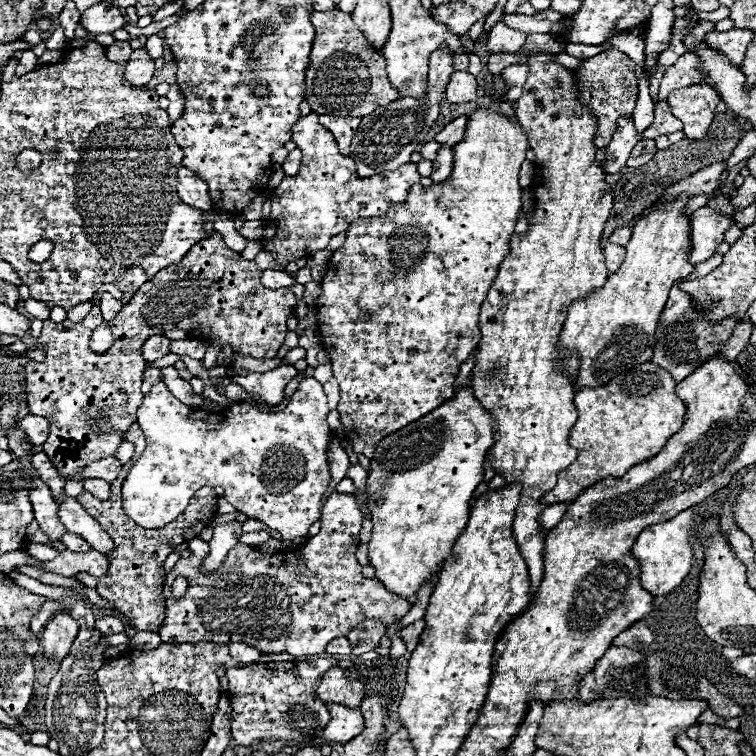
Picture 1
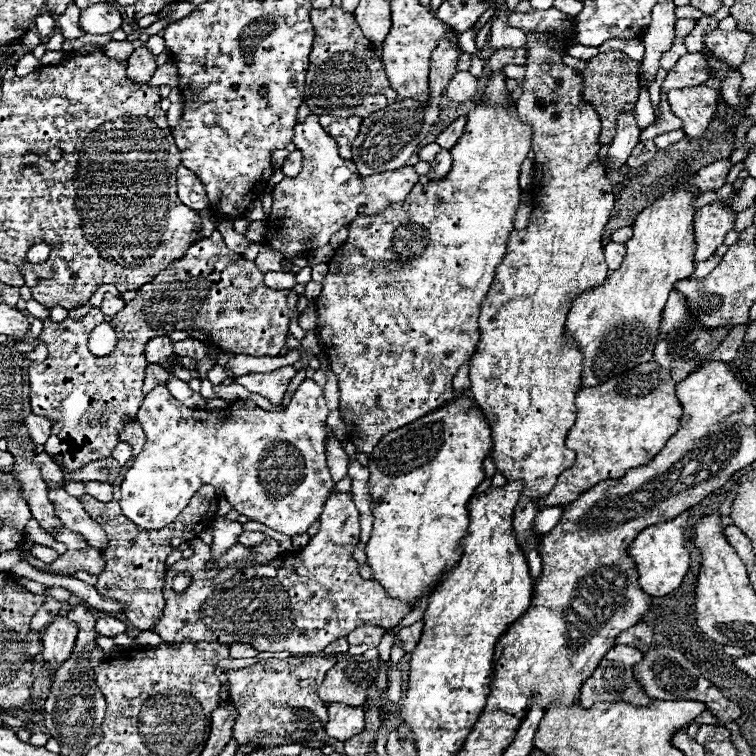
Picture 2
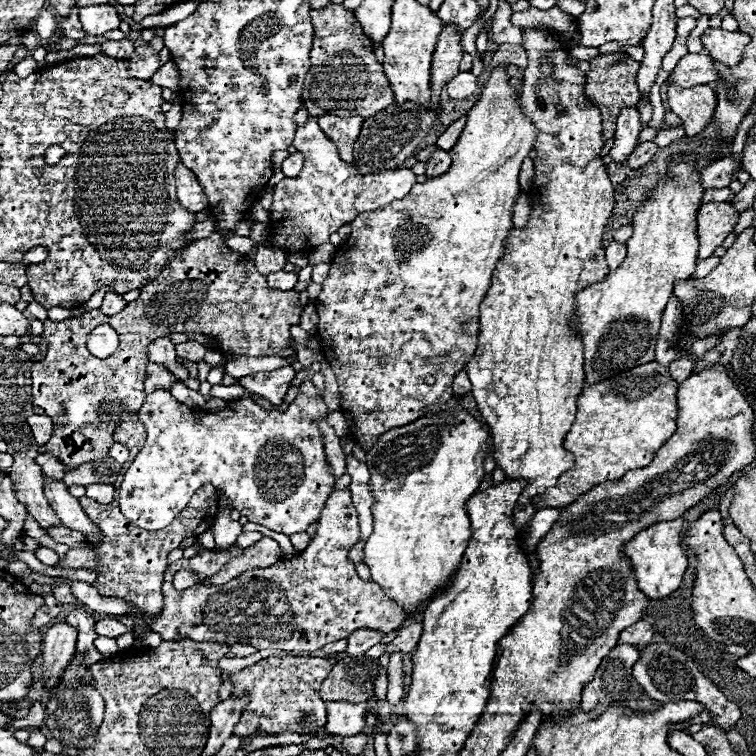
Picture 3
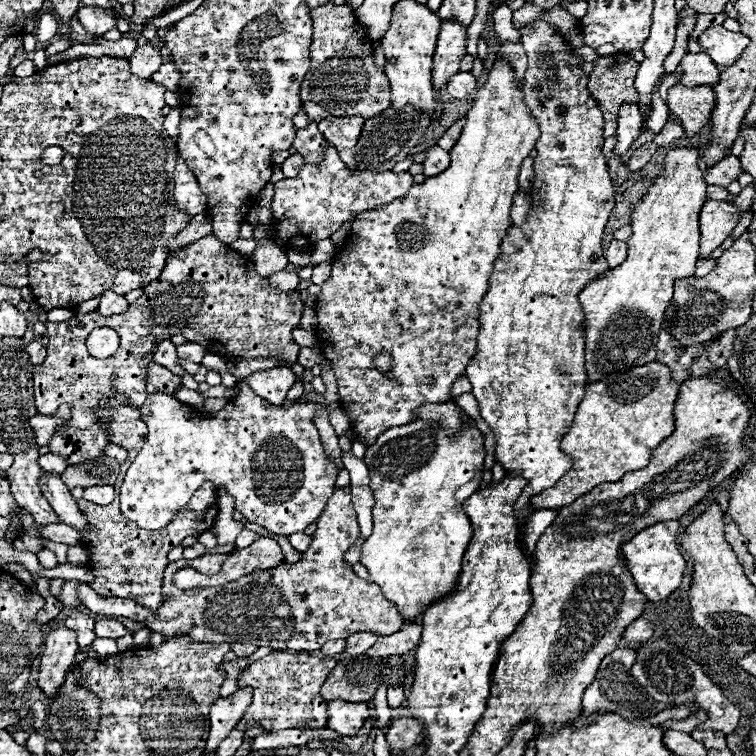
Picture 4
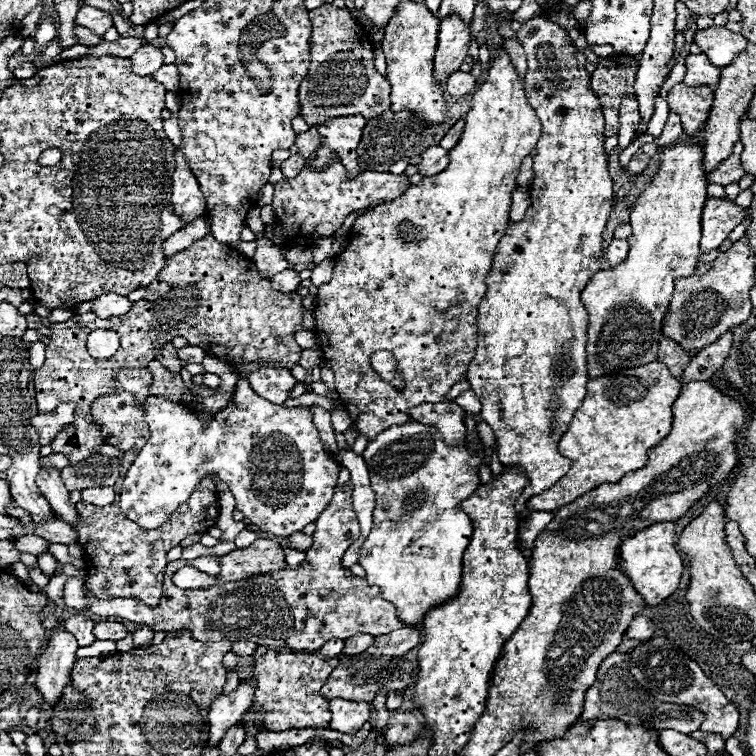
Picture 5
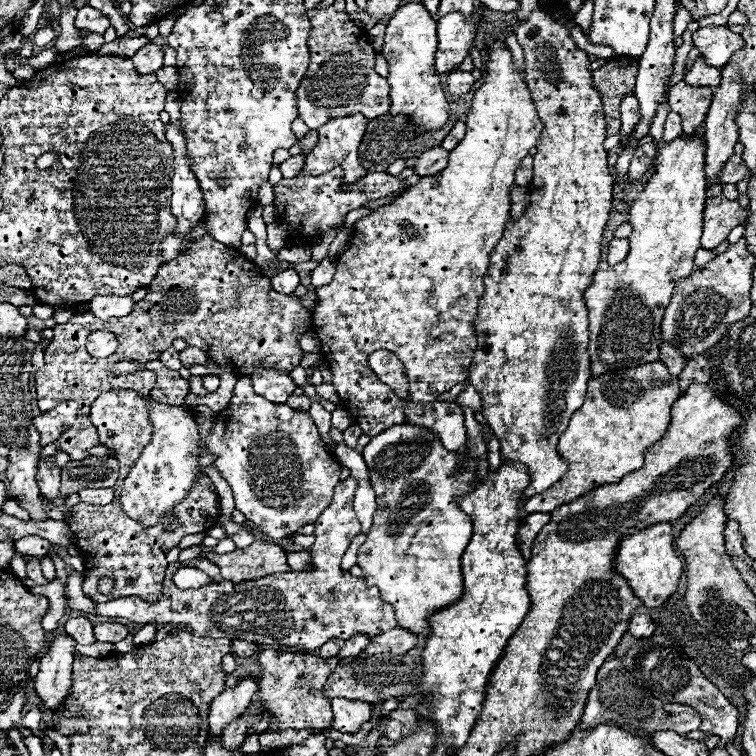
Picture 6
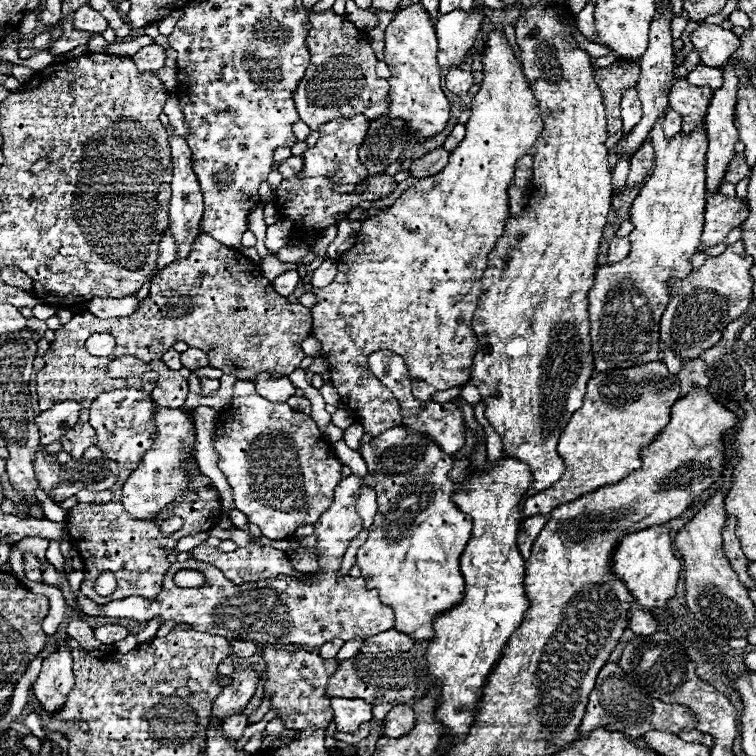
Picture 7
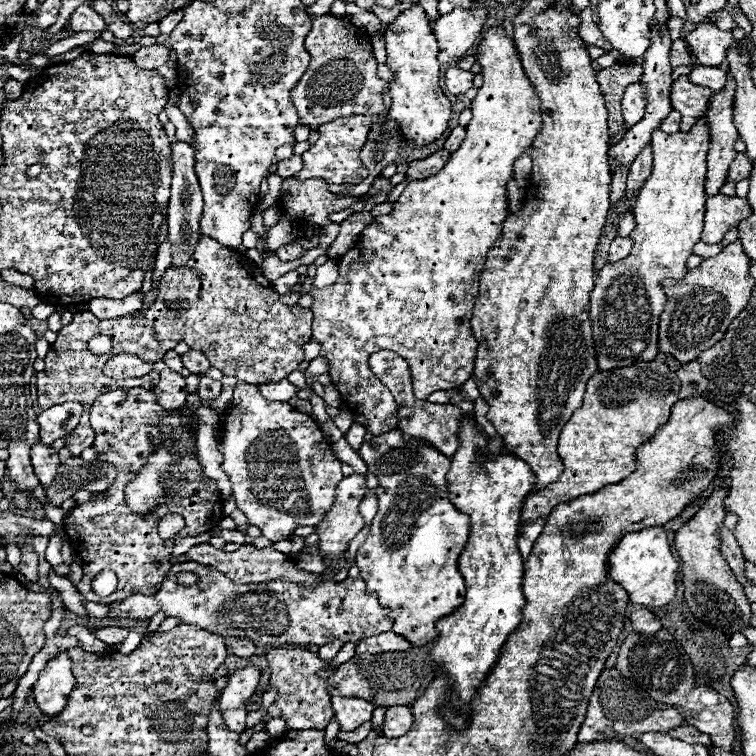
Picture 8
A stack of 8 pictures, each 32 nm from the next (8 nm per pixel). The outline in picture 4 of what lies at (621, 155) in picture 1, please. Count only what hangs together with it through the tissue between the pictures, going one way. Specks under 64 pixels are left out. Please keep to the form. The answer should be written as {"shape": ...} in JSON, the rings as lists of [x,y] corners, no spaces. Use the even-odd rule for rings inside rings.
{"shape":[[[636,102],[622,104],[620,116],[618,116],[618,130],[616,130],[616,138],[618,138],[614,148],[616,156],[624,154],[632,146],[632,142],[640,136],[640,128],[642,128],[642,116],[640,116],[638,104]]]}

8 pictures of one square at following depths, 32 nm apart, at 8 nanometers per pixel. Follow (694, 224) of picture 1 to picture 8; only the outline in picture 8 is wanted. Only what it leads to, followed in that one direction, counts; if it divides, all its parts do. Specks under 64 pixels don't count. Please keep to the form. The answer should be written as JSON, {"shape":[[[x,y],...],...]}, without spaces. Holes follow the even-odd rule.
{"shape":[[[716,194],[706,200],[706,222],[702,242],[718,244],[730,228],[736,228],[740,220],[750,216],[752,206],[746,198]]]}

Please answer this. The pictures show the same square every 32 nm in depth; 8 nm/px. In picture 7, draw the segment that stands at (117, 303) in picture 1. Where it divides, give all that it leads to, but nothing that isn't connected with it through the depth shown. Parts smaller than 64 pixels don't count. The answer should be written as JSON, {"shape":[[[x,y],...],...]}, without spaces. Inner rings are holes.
{"shape":[[[136,296],[126,298],[94,298],[88,302],[88,312],[92,312],[96,318],[120,318],[130,316],[140,306],[140,300]]]}

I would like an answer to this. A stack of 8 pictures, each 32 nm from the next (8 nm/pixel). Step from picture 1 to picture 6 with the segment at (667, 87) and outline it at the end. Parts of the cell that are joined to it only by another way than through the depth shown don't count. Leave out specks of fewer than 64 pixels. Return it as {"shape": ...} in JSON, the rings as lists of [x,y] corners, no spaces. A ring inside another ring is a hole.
{"shape":[[[698,58],[694,62],[694,66],[686,72],[684,80],[690,86],[710,86],[710,88],[718,88],[722,82],[722,68],[710,68],[708,64],[702,62],[702,58]]]}

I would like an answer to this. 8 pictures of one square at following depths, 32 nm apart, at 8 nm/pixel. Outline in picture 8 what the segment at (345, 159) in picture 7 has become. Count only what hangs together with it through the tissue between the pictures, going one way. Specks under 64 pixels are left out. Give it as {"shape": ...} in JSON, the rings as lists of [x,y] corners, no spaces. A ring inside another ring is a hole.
{"shape":[[[350,116],[350,118],[336,118],[328,124],[322,124],[318,128],[320,138],[318,142],[302,154],[304,168],[296,172],[296,180],[308,180],[308,178],[320,178],[328,184],[358,184],[368,176],[368,170],[364,168],[360,160],[360,150],[366,144],[366,136],[370,132],[370,126],[374,124],[374,118],[370,116]]]}

